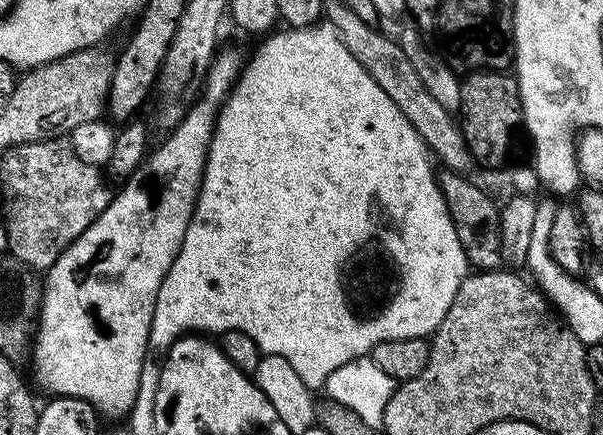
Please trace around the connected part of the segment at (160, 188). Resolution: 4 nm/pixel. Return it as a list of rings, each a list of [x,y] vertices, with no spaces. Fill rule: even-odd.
[[[223,47],[215,55],[200,95],[186,111],[186,117],[158,149],[151,151],[138,169],[124,180],[110,204],[60,254],[60,258],[45,273],[42,290],[42,307],[38,309],[38,322],[32,337],[34,376],[46,393],[52,396],[75,396],[93,404],[103,417],[129,417],[134,411],[142,388],[142,367],[146,352],[151,351],[150,331],[156,314],[156,298],[160,286],[180,254],[184,234],[190,225],[198,192],[202,188],[202,175],[206,169],[206,155],[214,137],[214,123],[244,67],[244,56],[234,48]]]

